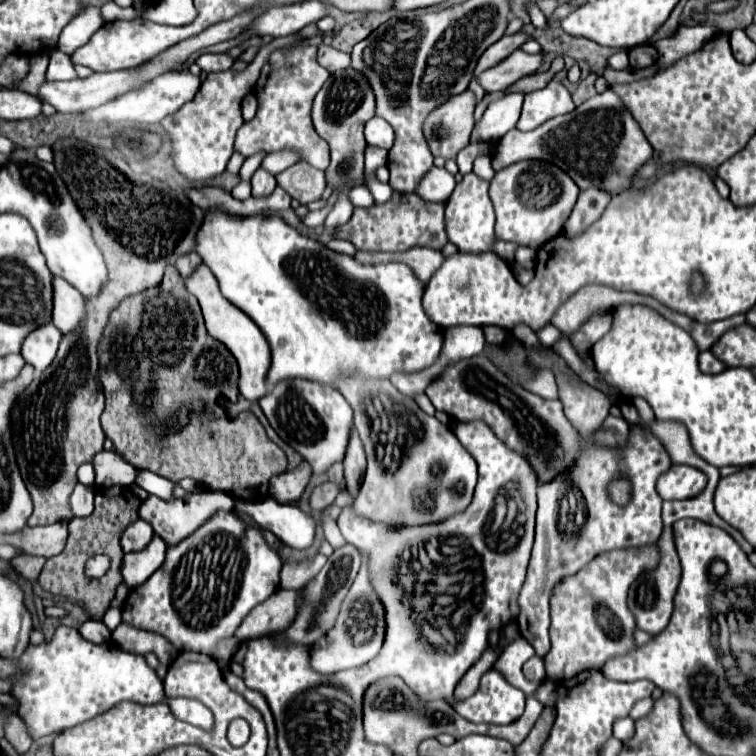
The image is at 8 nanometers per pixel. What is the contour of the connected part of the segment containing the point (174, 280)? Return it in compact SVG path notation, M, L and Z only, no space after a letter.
M167 266L157 290L123 300L111 314L99 342L99 380L105 394L101 426L117 452L133 466L151 470L167 480L193 478L207 490L221 490L241 500L261 500L269 496L269 480L285 472L285 452L267 438L265 428L253 412L229 416L229 406L237 402L237 362L233 354L213 340L203 324L199 302L185 290L175 266Z

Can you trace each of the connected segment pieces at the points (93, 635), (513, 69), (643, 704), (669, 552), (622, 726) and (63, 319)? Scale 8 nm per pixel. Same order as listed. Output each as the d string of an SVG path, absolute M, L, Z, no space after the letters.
M89 620L89 622L85 622L85 624L79 628L79 632L81 632L81 636L83 636L85 640L89 640L89 642L93 642L93 644L105 644L105 642L111 640L109 628L107 628L103 622L99 622L99 620Z
M515 50L503 62L499 62L497 66L493 66L493 68L485 70L481 76L477 76L477 80L481 82L481 86L487 92L505 90L507 86L511 86L519 78L537 72L541 68L541 64L543 64L543 56L545 56L543 52L527 54L523 50Z
M643 698L643 700L639 700L639 702L633 706L633 710L629 712L629 716L631 716L633 720L639 720L639 718L643 718L643 716L649 714L651 706L653 706L653 698Z
M663 528L661 540L659 540L659 548L661 548L661 562L655 570L651 572L643 572L633 586L629 588L629 596L627 596L627 606L631 610L631 614L635 616L635 624L639 630L647 632L647 634L659 634L671 618L673 612L673 598L681 580L681 564L679 564L679 556L675 552L673 546L673 530L671 528Z
M619 718L617 722L613 722L613 736L617 740L625 742L633 736L633 726L635 726L635 722L631 718Z
M53 278L53 324L67 334L81 324L85 316L85 302L77 288L73 288L63 278Z

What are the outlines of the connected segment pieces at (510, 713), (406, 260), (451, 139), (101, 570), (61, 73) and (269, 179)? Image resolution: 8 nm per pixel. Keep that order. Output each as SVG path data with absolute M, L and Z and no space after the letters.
M495 668L483 674L481 686L475 692L475 708L455 708L465 720L485 724L511 724L525 708L527 696L513 688Z
M411 248L407 252L391 252L391 258L385 258L385 262L407 264L411 270L415 270L413 274L419 276L421 282L429 282L435 270L439 270L439 266L443 264L443 260L443 254L433 248Z
M465 90L443 102L427 116L423 134L433 156L455 158L457 152L469 144L469 136L475 124L475 104L475 94L471 90Z
M97 554L97 556L91 556L85 564L85 574L89 578L101 578L105 572L109 570L109 558L105 554Z
M53 50L49 54L49 68L47 68L49 80L75 80L77 72L71 64L71 58L63 54L61 50Z
M257 168L253 178L251 178L251 186L253 186L253 196L261 198L261 196L269 196L275 190L275 176L269 174L263 168Z

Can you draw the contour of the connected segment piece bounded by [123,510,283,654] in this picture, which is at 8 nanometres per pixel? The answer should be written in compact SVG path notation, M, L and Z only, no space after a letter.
M219 510L189 538L167 546L161 568L129 592L123 622L169 638L177 650L211 654L221 638L231 638L243 618L279 588L281 566L261 530L247 526L235 512Z

